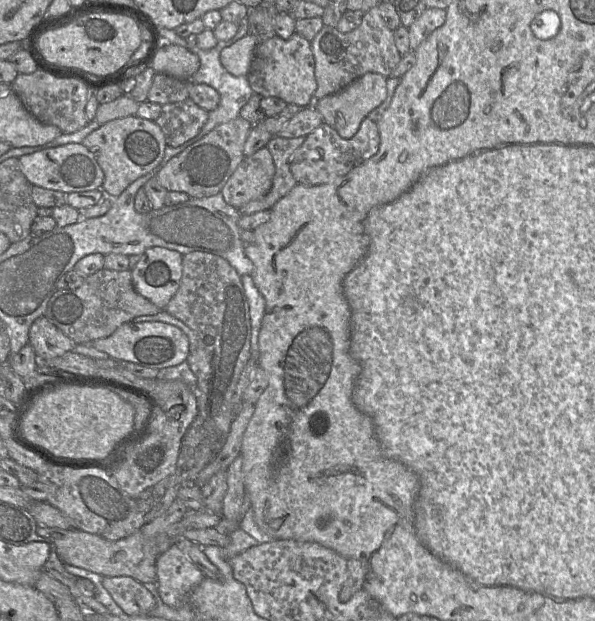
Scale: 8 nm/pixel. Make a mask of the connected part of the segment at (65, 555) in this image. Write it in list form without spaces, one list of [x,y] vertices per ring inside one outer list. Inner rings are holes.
[[[179,521],[171,525],[166,533],[158,533],[153,537],[145,537],[138,530],[123,539],[111,541],[78,529],[64,530],[38,524],[36,527],[37,535],[47,539],[63,564],[83,568],[104,577],[129,576],[142,584],[155,583],[158,556],[173,545],[174,540],[186,530],[182,521]]]

